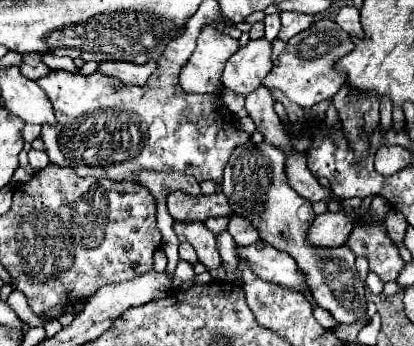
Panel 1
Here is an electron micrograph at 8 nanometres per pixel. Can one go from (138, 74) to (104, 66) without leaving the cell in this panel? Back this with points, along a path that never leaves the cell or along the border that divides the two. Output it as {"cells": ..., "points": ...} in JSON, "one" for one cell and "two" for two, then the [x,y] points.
{"cells":"one","points":[[121,68]]}

